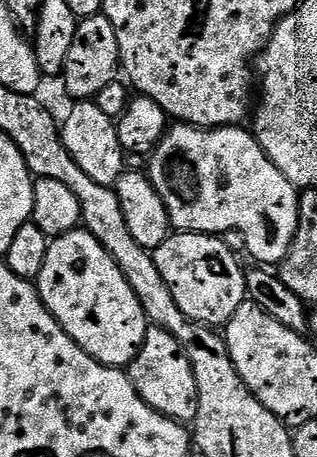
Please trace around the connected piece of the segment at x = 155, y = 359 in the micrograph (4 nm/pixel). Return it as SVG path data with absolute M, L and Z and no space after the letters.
M149 327L140 353L128 365L126 371L138 394L154 410L169 416L171 420L179 420L185 426L195 421L200 395L194 382L194 370L182 346L165 328Z

